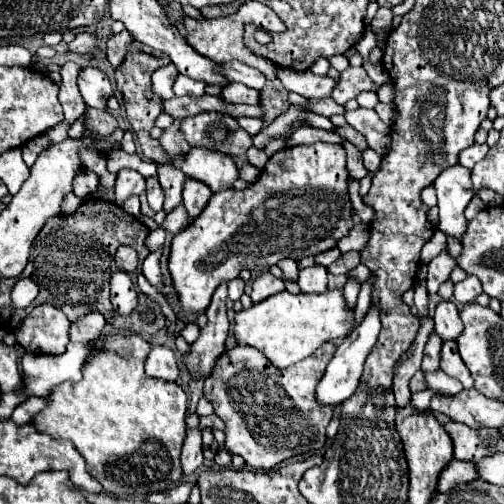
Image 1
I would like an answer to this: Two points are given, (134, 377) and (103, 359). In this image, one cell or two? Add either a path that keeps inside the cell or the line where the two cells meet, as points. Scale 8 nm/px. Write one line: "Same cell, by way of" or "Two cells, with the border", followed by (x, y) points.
Same cell, by way of (119, 365)

